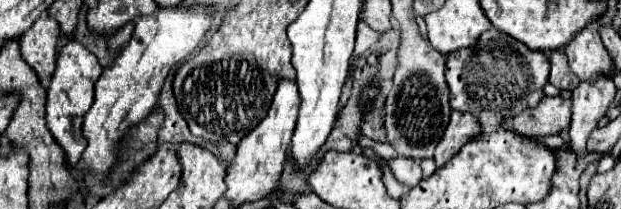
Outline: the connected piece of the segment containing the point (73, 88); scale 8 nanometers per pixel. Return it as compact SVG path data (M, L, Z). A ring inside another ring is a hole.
M69 40L57 56L57 66L55 66L55 72L51 78L51 86L47 90L45 110L47 110L49 130L53 132L59 146L65 150L71 166L81 158L81 154L85 150L85 140L81 136L83 114L93 104L93 84L97 82L101 72L103 72L103 68L101 68L97 56L91 54L79 40Z

